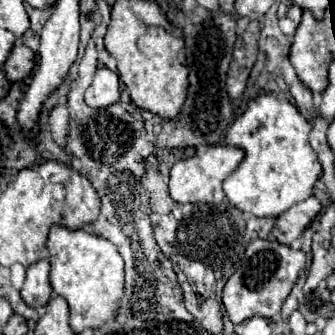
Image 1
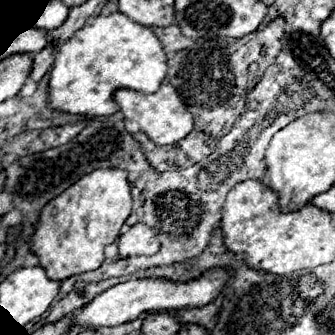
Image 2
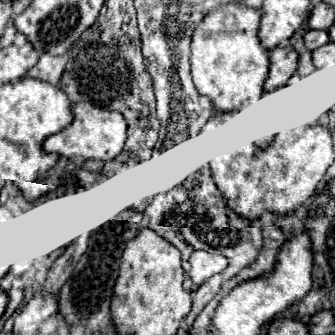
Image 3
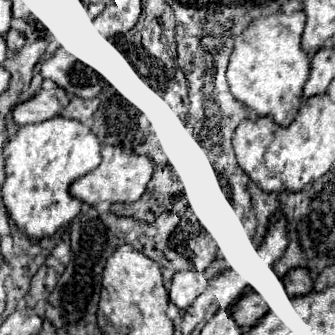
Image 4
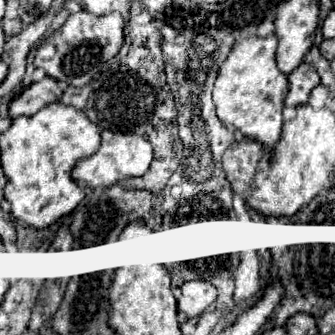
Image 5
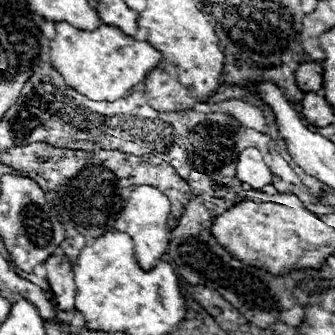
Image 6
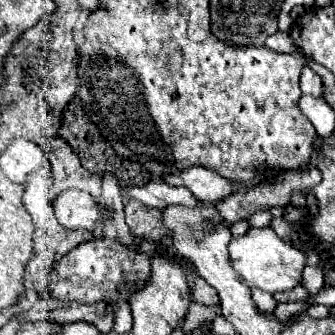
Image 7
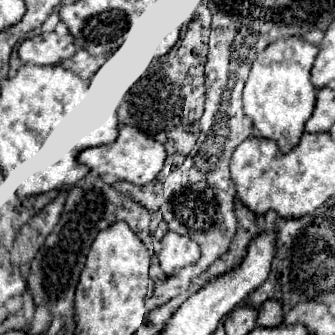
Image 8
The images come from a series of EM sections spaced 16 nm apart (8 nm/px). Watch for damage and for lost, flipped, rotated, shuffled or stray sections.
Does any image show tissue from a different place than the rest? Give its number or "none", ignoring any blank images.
7

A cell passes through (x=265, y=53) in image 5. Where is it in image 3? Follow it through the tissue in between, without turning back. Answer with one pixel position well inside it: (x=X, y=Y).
(x=229, y=64)

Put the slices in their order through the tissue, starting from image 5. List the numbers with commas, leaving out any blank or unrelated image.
5, 6, 1, 4, 2, 8, 3

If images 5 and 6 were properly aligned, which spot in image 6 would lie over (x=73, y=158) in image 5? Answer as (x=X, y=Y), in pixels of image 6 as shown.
(x=129, y=262)

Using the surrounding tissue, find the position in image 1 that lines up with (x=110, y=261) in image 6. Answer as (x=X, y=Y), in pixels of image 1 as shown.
(x=254, y=188)

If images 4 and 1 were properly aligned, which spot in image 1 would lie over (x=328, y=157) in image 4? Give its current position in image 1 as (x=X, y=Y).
(x=2, y=211)

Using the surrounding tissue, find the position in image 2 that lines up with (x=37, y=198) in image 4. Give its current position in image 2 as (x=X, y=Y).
(x=84, y=76)

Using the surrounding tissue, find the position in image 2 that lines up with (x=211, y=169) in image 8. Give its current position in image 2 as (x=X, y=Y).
(x=209, y=188)

